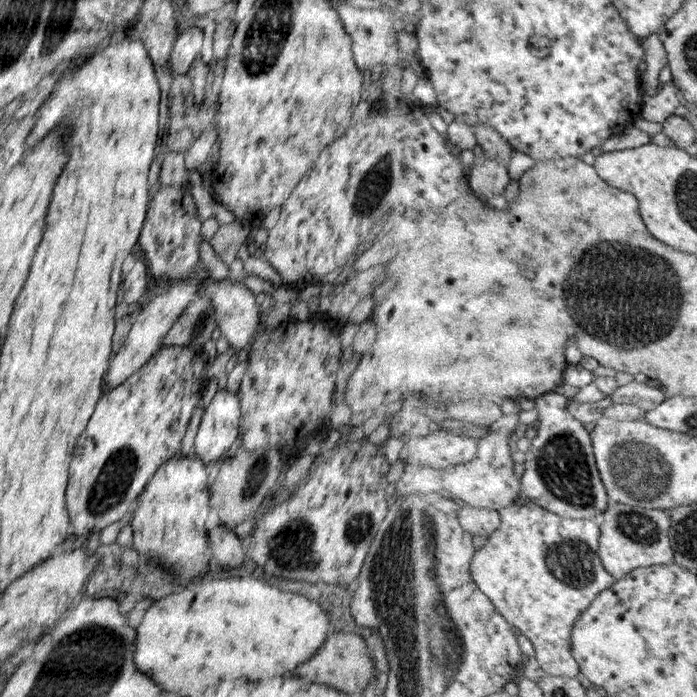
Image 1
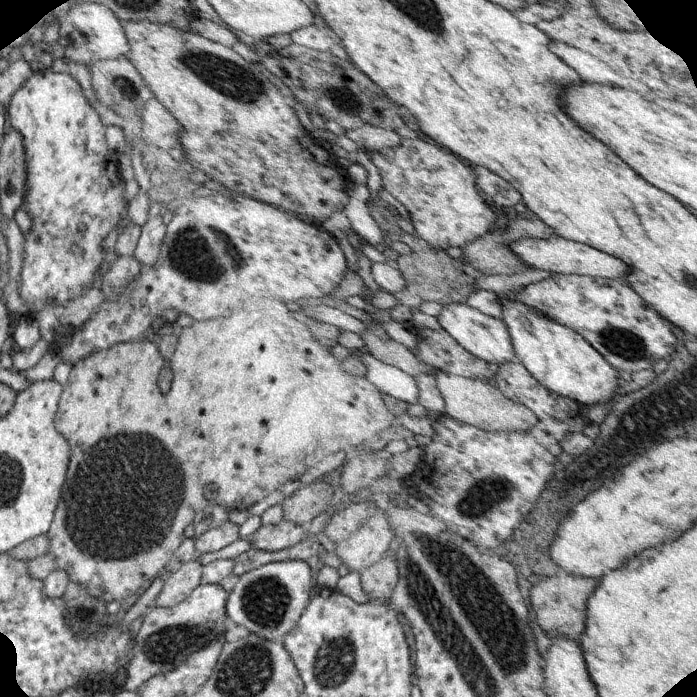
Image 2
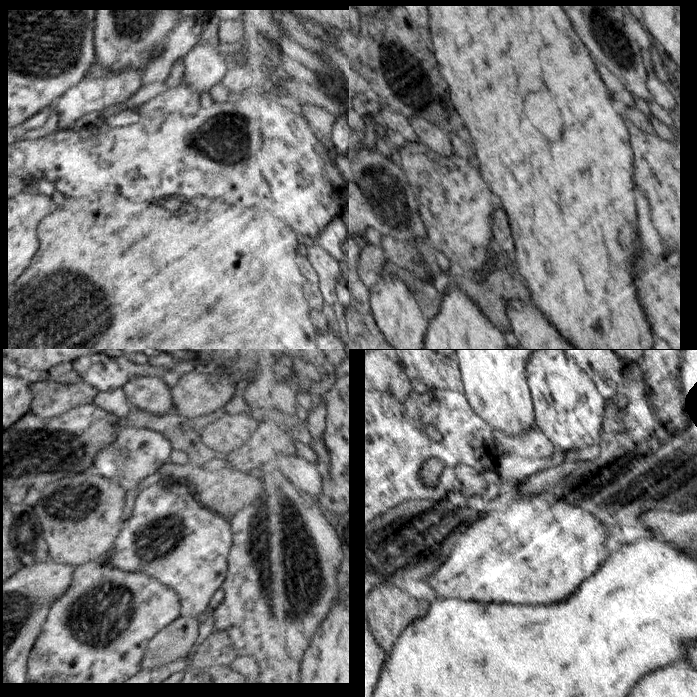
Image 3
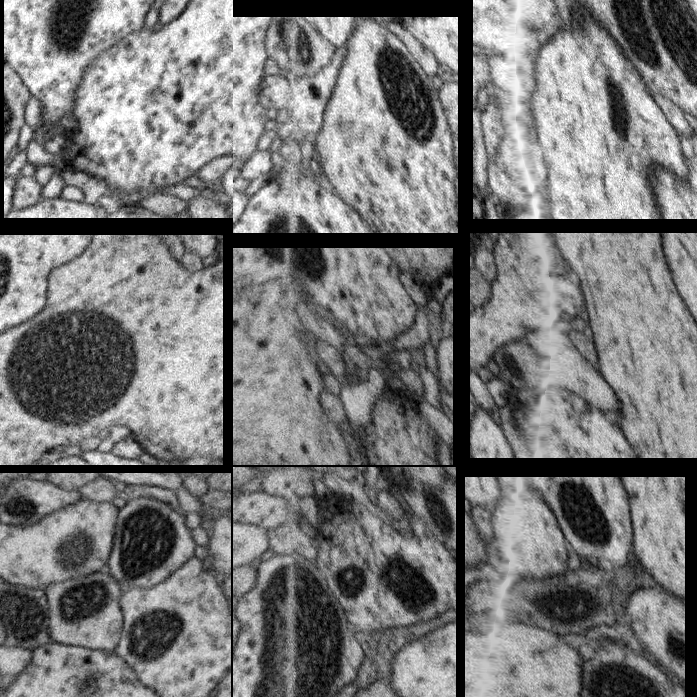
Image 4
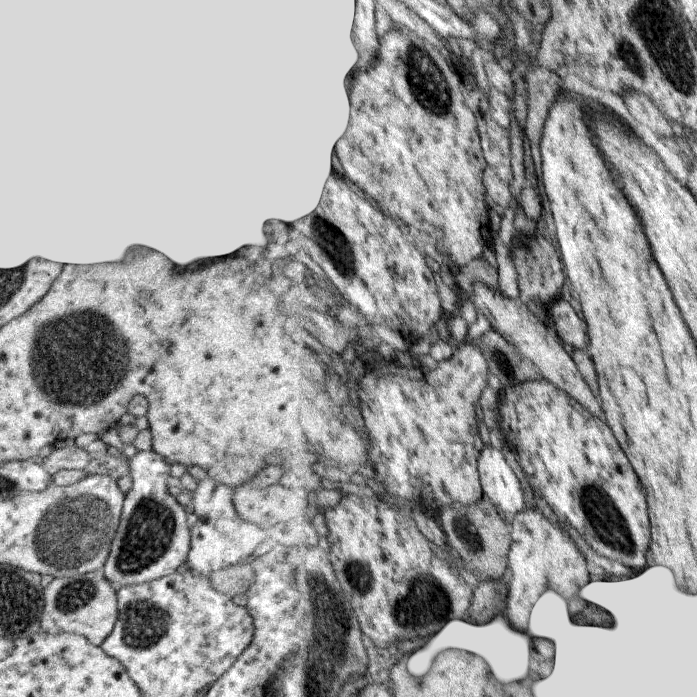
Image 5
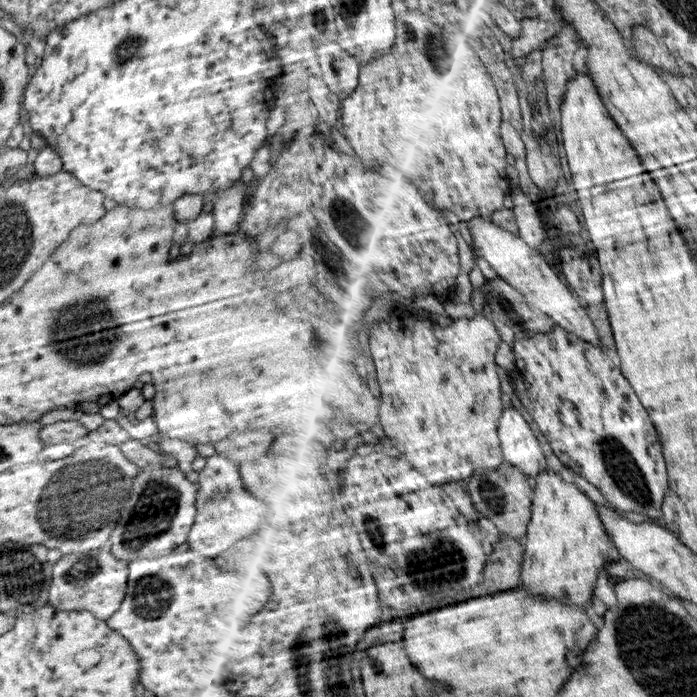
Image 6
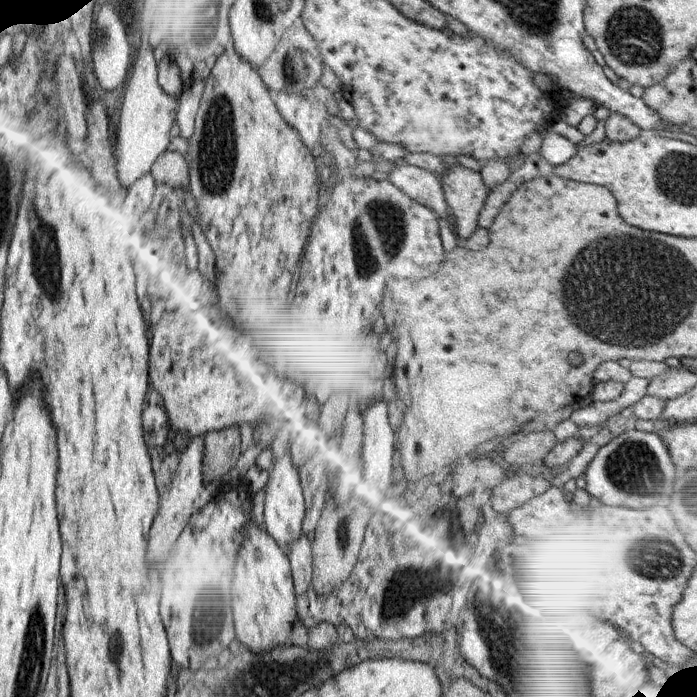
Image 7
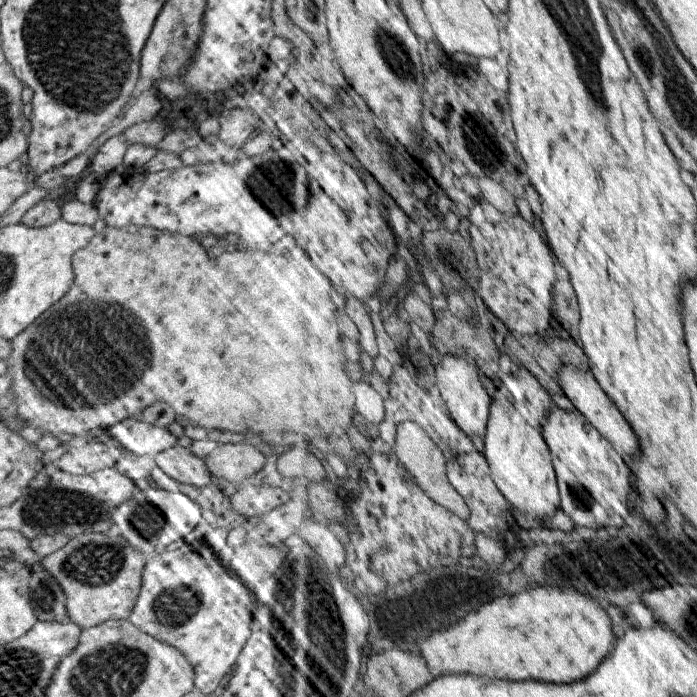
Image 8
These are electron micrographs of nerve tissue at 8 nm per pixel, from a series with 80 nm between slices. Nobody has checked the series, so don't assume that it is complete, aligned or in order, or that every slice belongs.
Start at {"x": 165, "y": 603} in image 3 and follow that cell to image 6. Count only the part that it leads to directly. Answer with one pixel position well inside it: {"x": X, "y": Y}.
{"x": 57, "y": 692}

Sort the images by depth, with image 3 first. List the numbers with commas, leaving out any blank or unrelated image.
3, 8, 2, 7, 4, 1, 5, 6

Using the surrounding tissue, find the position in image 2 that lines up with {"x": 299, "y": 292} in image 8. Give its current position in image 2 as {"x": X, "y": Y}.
{"x": 267, "y": 326}

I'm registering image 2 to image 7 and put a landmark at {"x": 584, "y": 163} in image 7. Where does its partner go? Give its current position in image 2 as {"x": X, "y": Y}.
{"x": 42, "y": 390}

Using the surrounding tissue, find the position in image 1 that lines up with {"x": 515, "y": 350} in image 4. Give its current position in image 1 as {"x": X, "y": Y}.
{"x": 195, "y": 311}

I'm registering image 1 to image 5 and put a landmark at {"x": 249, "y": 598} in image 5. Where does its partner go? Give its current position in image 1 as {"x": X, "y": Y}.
{"x": 468, "y": 544}

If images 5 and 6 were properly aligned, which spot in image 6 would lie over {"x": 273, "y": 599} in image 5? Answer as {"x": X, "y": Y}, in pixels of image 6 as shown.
{"x": 288, "y": 551}

